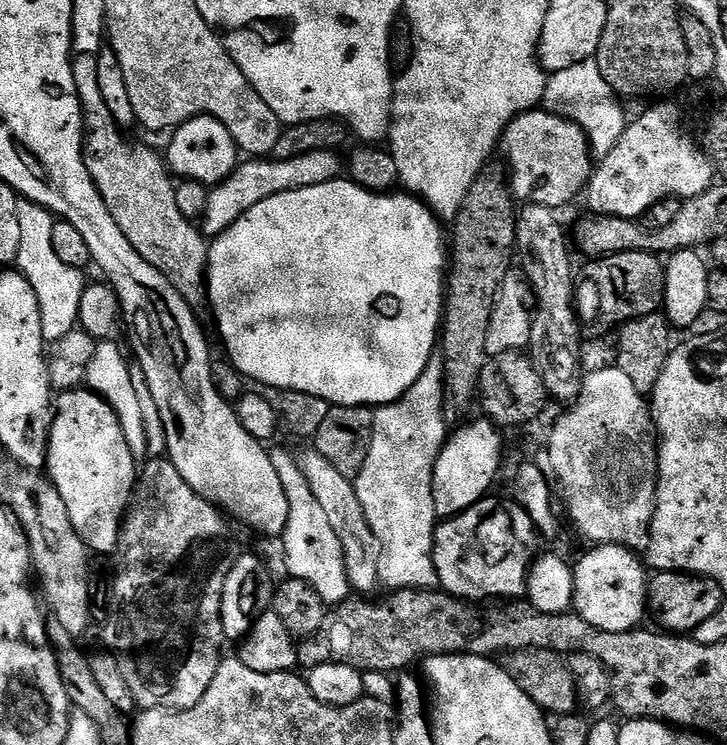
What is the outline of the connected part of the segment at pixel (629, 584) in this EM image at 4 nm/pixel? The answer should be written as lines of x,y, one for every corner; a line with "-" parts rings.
602,544
599,546
592,546
587,549
589,552
581,558
580,561
575,561
574,571
576,573
576,589
574,590
574,598
572,599
574,605
574,611
577,616
586,618
586,622
590,622
590,626
594,626
598,630
606,630
607,632
631,632
639,629
643,620
646,620
646,605
648,602
648,581
649,577
646,575
645,565
642,563
635,551
630,548
624,548
621,544

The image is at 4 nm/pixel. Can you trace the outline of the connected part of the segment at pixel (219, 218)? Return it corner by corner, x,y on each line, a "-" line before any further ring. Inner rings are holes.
314,150
310,154
298,154
294,158
278,160
275,158
248,158
237,163
236,169
225,178
225,180
215,185
208,194
208,211
202,217
202,231
205,237
215,238
221,236
250,206
258,206
258,202
266,202
266,198
274,198
274,194
286,194
290,190
306,190
306,186
322,186
322,182
330,182
337,179
342,172
342,160
339,160
337,153
332,150

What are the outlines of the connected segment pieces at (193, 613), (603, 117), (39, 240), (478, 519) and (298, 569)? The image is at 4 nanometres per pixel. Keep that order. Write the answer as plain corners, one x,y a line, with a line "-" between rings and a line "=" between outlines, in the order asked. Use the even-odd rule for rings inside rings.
152,458
139,469
136,490
132,494
132,501
128,504
124,523
120,529
118,551
114,556
114,583
112,585
112,606
110,609
112,621
108,624
107,644
107,647
116,655
122,666
122,674
126,674
126,682
130,685
130,694
134,694
137,709
167,708
173,712
180,712
183,708
193,708
202,698
202,694
206,694
206,690
210,690
210,682
214,682
214,674
218,674
218,666
225,655
226,637
220,621
222,590
226,586
226,578
230,574
230,570
236,565
238,555
231,526
233,527
226,519
225,513
217,505
199,496
186,482
186,478
182,478
182,474
178,474
178,470
171,460
=
593,58
578,62
578,66
570,66
567,70
551,73
546,86
543,107
549,112
557,112
572,120
588,135
588,145
592,147
593,157
602,158
618,146
618,138
622,138
626,127
624,108
620,104
610,82
602,78
602,70
598,70
598,62
=
23,198
17,199
16,205
18,206
18,227
22,229
22,242
18,246
15,267
24,275
26,282
34,286
34,292
38,294
45,341
66,338
66,334
70,334
78,326
80,303
86,287
85,273
79,268
66,266
66,262
62,262
54,252
56,220
52,213
=
496,494
489,495
487,498
478,501
474,506
470,506
470,510
466,510
457,516
452,516
449,520
437,523
436,537
432,543
432,561
434,562
434,570
440,579
439,587
443,589
443,591
449,592
452,596
458,596
461,600
469,602
484,602
487,601
487,596
504,596
500,598
523,597
528,591
528,572
532,568
533,560
535,560
538,555
536,540
538,541
537,526
535,522
531,520
530,514
523,509
523,506
516,503
512,498
499,500
=
275,447
271,449
271,453
274,468
278,470
278,478
282,478
290,502
290,518
286,522
286,530
282,537
284,564
288,567
287,575
291,579
304,580
310,586
314,586
324,604
329,606
341,604
350,596
342,542
338,542
338,534
334,526
330,526
330,518
326,516
326,510
322,510
316,491
312,489
312,483
298,463
297,457
295,460
290,453

